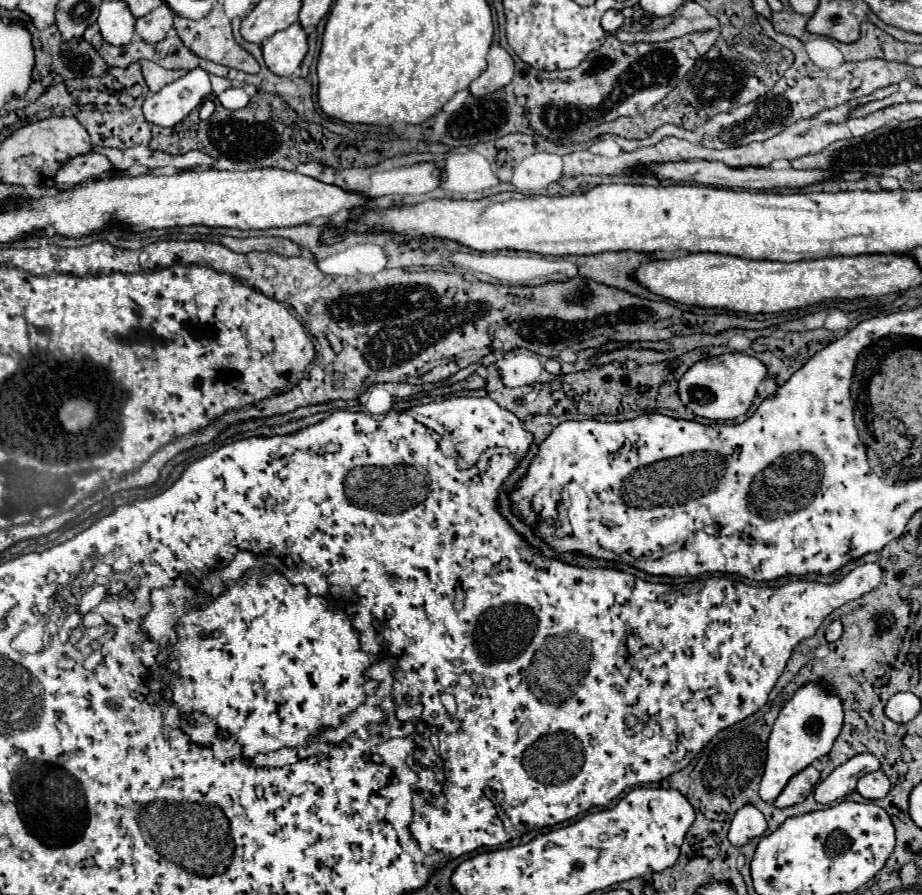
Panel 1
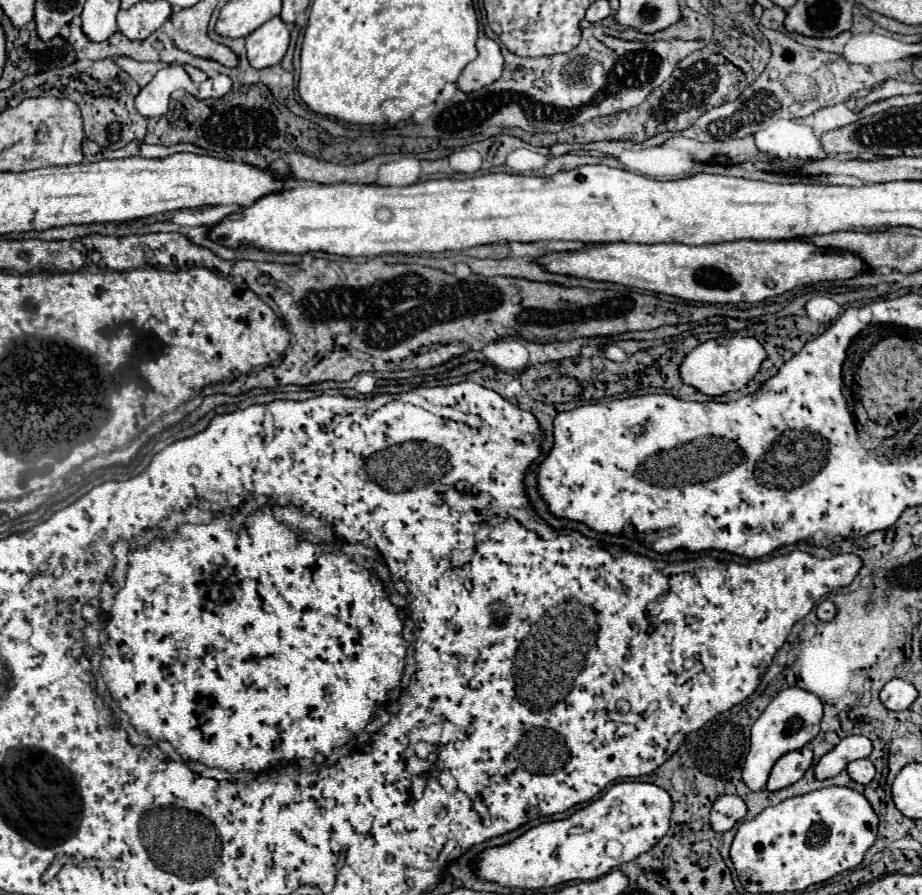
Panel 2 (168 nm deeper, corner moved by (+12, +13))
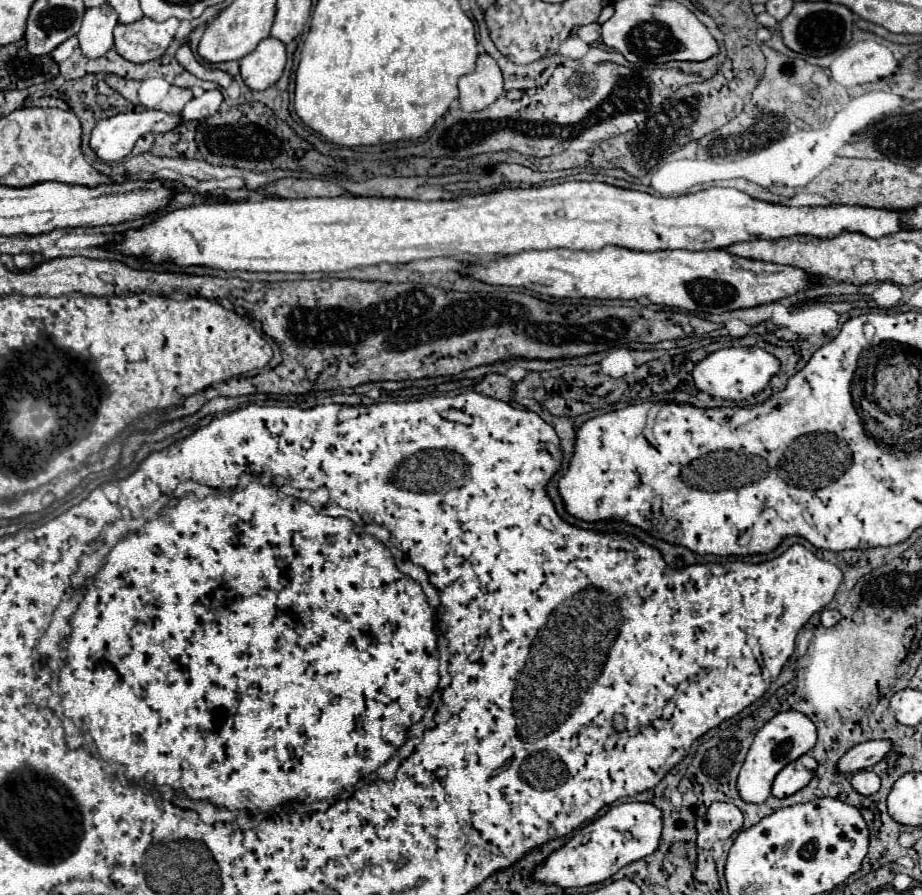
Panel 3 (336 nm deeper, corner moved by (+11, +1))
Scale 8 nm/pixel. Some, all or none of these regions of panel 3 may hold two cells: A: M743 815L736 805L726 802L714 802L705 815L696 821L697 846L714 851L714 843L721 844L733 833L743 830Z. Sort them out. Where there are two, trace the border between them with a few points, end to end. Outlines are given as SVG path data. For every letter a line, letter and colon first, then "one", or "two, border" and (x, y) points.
A: one

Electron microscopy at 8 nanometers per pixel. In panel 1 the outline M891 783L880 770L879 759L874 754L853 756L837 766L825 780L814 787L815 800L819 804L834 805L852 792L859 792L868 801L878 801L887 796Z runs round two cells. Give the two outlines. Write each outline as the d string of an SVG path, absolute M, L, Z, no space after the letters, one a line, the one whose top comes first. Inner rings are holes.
M863 753L853 756L837 766L825 780L814 787L815 800L819 804L834 805L856 791L857 781L865 774L880 770L879 759L874 754Z
M882 770L865 774L857 781L856 790L868 801L878 801L887 796L891 783Z

